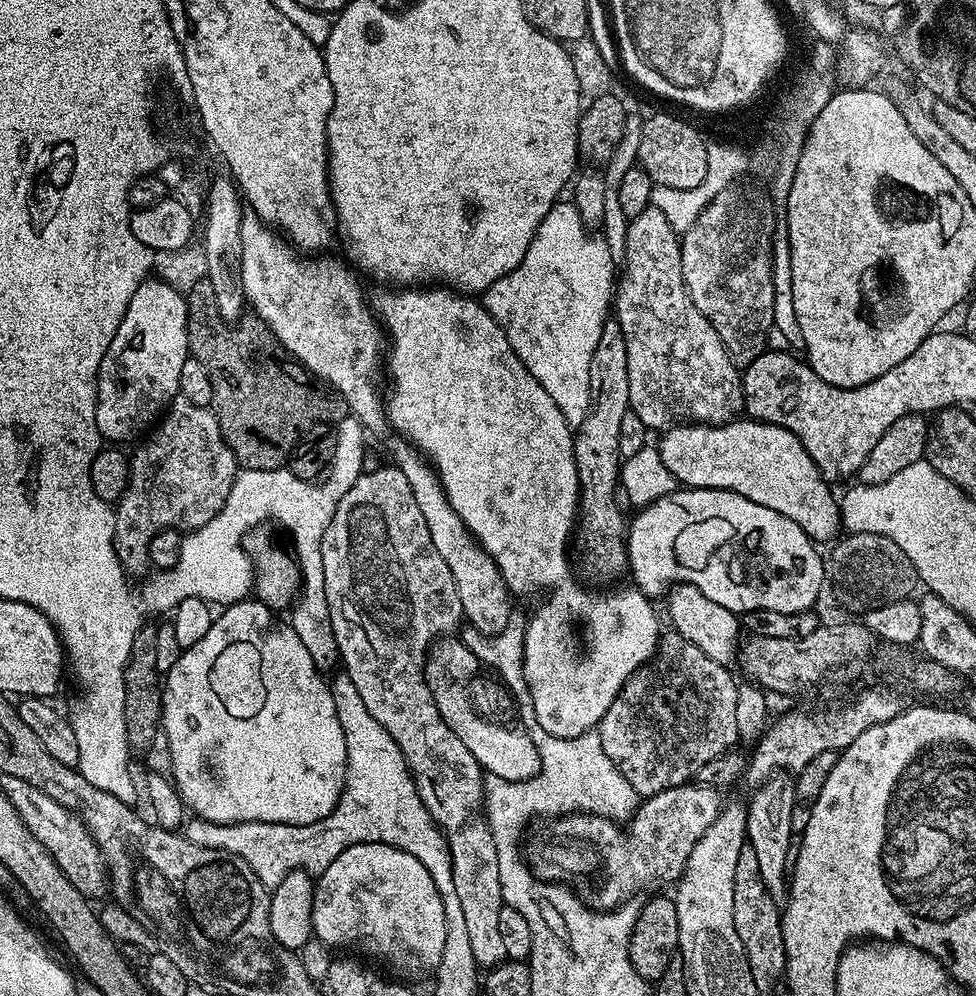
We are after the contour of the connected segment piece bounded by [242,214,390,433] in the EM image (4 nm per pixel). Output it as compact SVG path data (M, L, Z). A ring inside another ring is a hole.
M245 214L242 218L242 286L245 301L251 311L264 320L266 326L270 326L288 355L304 365L315 379L333 388L347 402L349 413L358 417L369 433L389 431L382 388L380 392L376 385L376 379L382 376L382 328L369 301L368 304L364 301L355 278L338 261L320 260L317 264L307 264L296 257L297 249L287 239L275 234L255 214Z

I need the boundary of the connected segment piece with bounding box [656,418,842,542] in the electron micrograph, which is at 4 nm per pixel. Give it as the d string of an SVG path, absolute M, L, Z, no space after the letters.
M738 418L722 425L673 425L661 436L663 438L661 441L657 441L656 447L662 456L663 465L666 466L670 474L674 475L679 485L702 489L728 489L732 493L742 494L744 498L749 498L752 502L758 502L759 505L767 506L770 510L776 510L784 517L789 517L791 521L797 522L803 532L814 542L821 542L820 540L828 539L828 541L831 541L838 534L836 533L837 530L841 529L839 501L835 498L835 495L832 496L830 490L831 485L824 479L819 470L817 470L817 466L813 462L813 459L810 458L809 452L805 450L805 447L801 444L801 440L792 431L788 431L784 427L774 426L773 424L762 423L751 418Z

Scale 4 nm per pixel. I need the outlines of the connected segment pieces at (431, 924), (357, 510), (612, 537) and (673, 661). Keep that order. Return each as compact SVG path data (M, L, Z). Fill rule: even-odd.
M355 844L342 850L342 854L338 854L315 881L312 931L317 941L320 939L332 948L357 948L360 952L389 960L393 970L404 976L420 976L423 972L435 973L444 961L446 910L438 886L434 886L434 878L430 878L430 870L426 870L414 854L406 854L406 850L385 844Z
M395 466L389 468L376 468L366 470L342 494L342 502L338 502L338 510L334 510L334 518L330 518L330 526L326 526L326 534L322 534L322 570L324 571L324 591L322 598L328 604L326 613L327 619L332 619L330 631L336 635L336 649L340 652L342 668L346 675L352 679L354 686L358 686L358 694L362 694L362 702L366 702L366 710L374 714L374 718L398 742L402 754L408 763L408 771L412 773L412 781L416 783L416 789L420 795L420 800L426 806L426 810L432 815L432 820L436 827L446 837L448 852L452 855L452 869L454 870L454 890L458 890L458 902L462 902L462 918L466 918L466 932L470 934L470 948L474 950L474 958L481 969L491 970L497 964L504 963L508 959L506 954L506 942L502 938L502 933L498 928L498 914L501 908L505 907L504 888L500 885L500 855L496 849L496 843L492 837L492 828L488 824L488 817L483 809L484 807L484 782L486 773L481 768L474 754L462 746L462 741L446 722L442 722L442 714L438 714L438 706L434 706L434 694L430 694L430 686L424 677L424 663L428 657L428 650L432 647L432 641L439 640L442 636L455 633L456 627L462 624L464 620L464 611L462 602L458 598L458 586L454 586L454 574L450 574L450 566L446 566L446 561L442 559L442 554L434 547L434 541L430 539L430 526L426 526L426 517L422 514L418 502L414 498L414 490L410 490L410 482L406 482L406 474Z
M614 318L605 319L598 346L594 346L594 354L590 358L590 398L592 403L588 416L578 426L574 436L580 483L580 510L574 529L574 560L582 576L584 571L585 581L593 580L588 582L604 586L600 584L608 584L628 572L626 516L624 520L624 512L620 509L621 497L618 495L622 463L618 450L618 430L622 426L622 417L630 411L630 374L626 370L626 338L622 334L622 326Z
M669 634L669 636L665 635L657 644L655 656L628 679L626 686L622 686L618 698L614 698L614 702L610 704L610 710L606 710L606 714L600 719L598 731L602 738L602 750L606 750L606 758L610 758L610 762L619 770L622 778L626 778L626 782L630 782L630 786L634 786L634 790L640 797L647 798L662 790L670 790L679 784L689 783L695 777L696 772L702 770L702 766L706 766L706 762L723 756L725 752L731 752L737 747L739 732L735 711L738 699L738 680L735 680L728 671L729 669L725 665L706 658L706 654L702 654L702 650L698 650L698 646L687 643L678 635Z

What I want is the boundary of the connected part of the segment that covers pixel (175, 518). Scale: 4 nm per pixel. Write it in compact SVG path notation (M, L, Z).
M177 395L147 436L148 440L139 441L141 444L137 446L136 453L131 453L128 461L128 485L114 508L116 553L125 573L132 578L149 569L148 547L158 533L169 530L181 534L193 532L196 528L206 526L206 522L210 522L210 518L214 518L222 506L226 506L226 498L230 498L230 486L234 486L238 471L236 456L222 438L215 412L211 408L194 406L194 402L185 396Z

